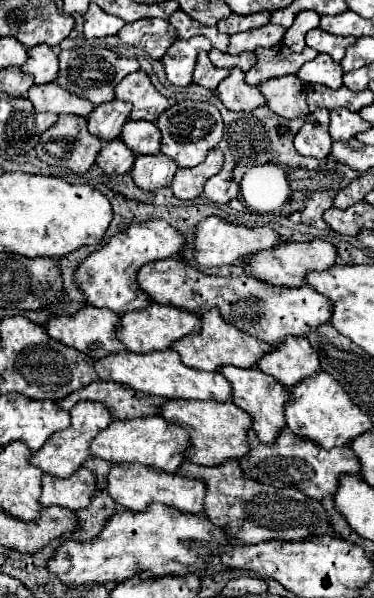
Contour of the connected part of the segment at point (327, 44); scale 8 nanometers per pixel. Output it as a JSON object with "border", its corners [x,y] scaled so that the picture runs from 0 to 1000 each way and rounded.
{"border":[[[837,47],[826,57],[821,57],[821,77],[826,80],[842,80],[848,87],[864,87],[864,90],[880,90],[896,104],[912,104],[917,94],[922,94],[922,80],[933,74],[949,74],[955,64],[944,60],[890,60],[858,47]]]}

